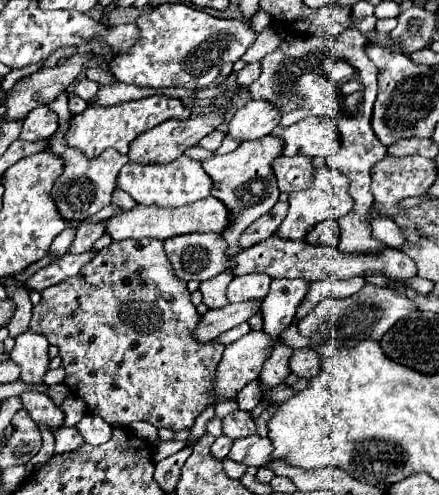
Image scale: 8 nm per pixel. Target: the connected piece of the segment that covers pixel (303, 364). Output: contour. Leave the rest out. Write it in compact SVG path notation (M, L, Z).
M311 348L295 350L293 356L289 358L289 370L299 378L315 376L319 372L319 354Z

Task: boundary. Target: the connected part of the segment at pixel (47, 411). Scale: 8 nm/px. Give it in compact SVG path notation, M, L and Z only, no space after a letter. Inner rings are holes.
M25 392L21 394L21 400L37 426L45 426L49 432L55 432L63 426L65 414L49 396L39 392Z

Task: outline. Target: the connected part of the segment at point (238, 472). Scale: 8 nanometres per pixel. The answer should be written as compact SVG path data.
M225 458L223 460L223 470L225 470L225 474L229 476L229 478L241 478L243 474L245 474L245 470L247 470L247 466L245 464L239 464L239 462L233 462L233 460L229 460L229 458Z

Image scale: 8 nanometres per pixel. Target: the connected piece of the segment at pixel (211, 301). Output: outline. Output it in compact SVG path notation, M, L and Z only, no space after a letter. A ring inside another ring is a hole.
M221 272L219 276L201 282L201 294L203 294L203 304L213 310L213 308L223 308L227 304L227 284L233 280L231 272Z

